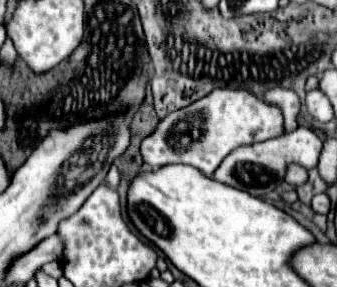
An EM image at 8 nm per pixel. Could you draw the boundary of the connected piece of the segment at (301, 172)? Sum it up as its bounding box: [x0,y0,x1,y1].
[285,164,307,186]

